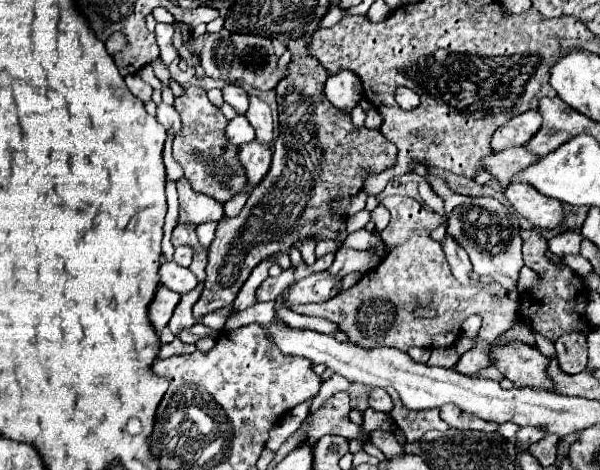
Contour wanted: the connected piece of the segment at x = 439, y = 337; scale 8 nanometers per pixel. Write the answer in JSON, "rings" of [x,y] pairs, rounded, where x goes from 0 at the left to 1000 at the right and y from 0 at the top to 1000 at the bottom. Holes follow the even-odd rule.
{"rings":[[[643,417],[633,434],[653,455],[650,477],[633,494],[633,506],[657,532],[633,557],[630,570],[610,579],[587,609],[587,621],[570,621],[567,634],[553,634],[550,643],[483,651],[483,660],[563,689],[563,698],[580,715],[580,728],[590,728],[600,740],[653,736],[670,749],[680,749],[687,736],[753,736],[767,711],[770,685],[787,668],[803,672],[797,715],[813,728],[823,728],[837,706],[863,689],[860,643],[850,638],[847,626],[827,630],[813,613],[800,613],[797,604],[767,604],[753,587],[733,515],[717,506],[717,489],[740,468],[737,460],[703,443],[700,430],[680,417]],[[693,643],[700,651],[723,655],[727,672],[713,681],[690,677]]]}

